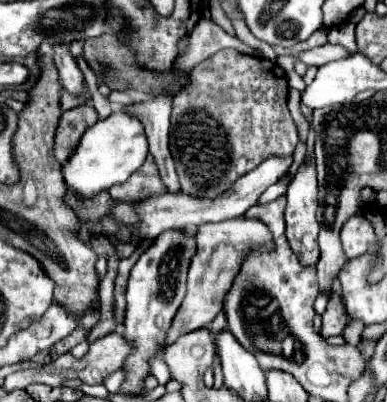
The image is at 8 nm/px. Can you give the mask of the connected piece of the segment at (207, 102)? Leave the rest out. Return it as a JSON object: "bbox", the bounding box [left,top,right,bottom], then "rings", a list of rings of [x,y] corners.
{"bbox":[169,50,299,198],"rings":[[[221,50],[217,54],[213,54],[211,58],[207,58],[203,62],[203,76],[191,76],[189,78],[189,84],[179,92],[175,94],[173,98],[173,110],[171,110],[171,134],[169,134],[169,150],[171,150],[171,156],[173,156],[173,162],[175,162],[175,168],[177,168],[177,176],[179,176],[179,182],[181,182],[181,190],[187,192],[187,194],[193,194],[193,196],[207,196],[207,198],[215,198],[219,192],[225,192],[227,188],[231,188],[231,184],[235,182],[235,178],[243,176],[245,172],[257,168],[263,160],[267,160],[269,156],[289,156],[293,154],[299,138],[297,138],[297,130],[295,130],[295,124],[289,116],[289,110],[287,110],[287,78],[285,74],[273,76],[273,62],[267,60],[267,58],[255,58],[255,56],[247,56],[247,54],[239,54],[237,50]]]}

